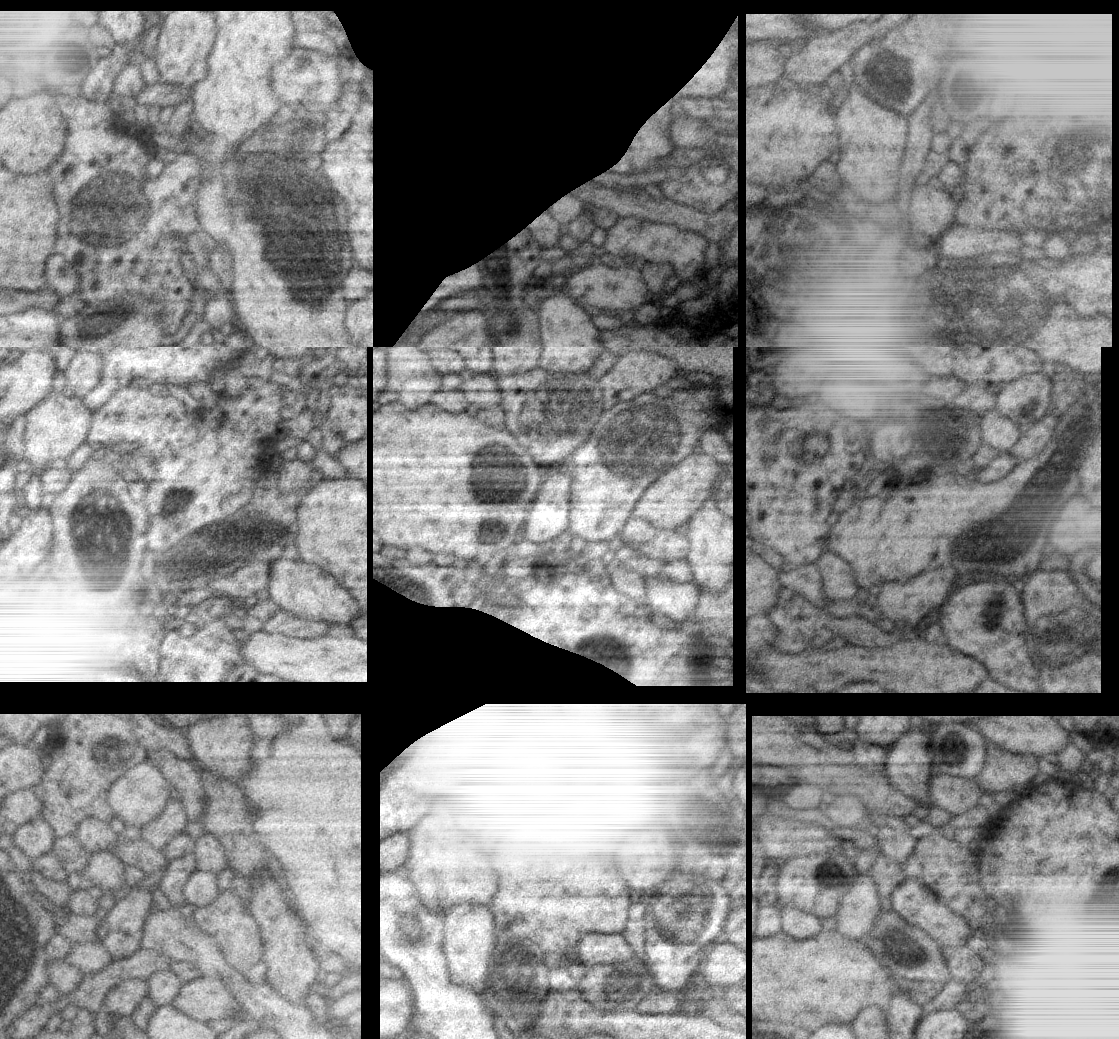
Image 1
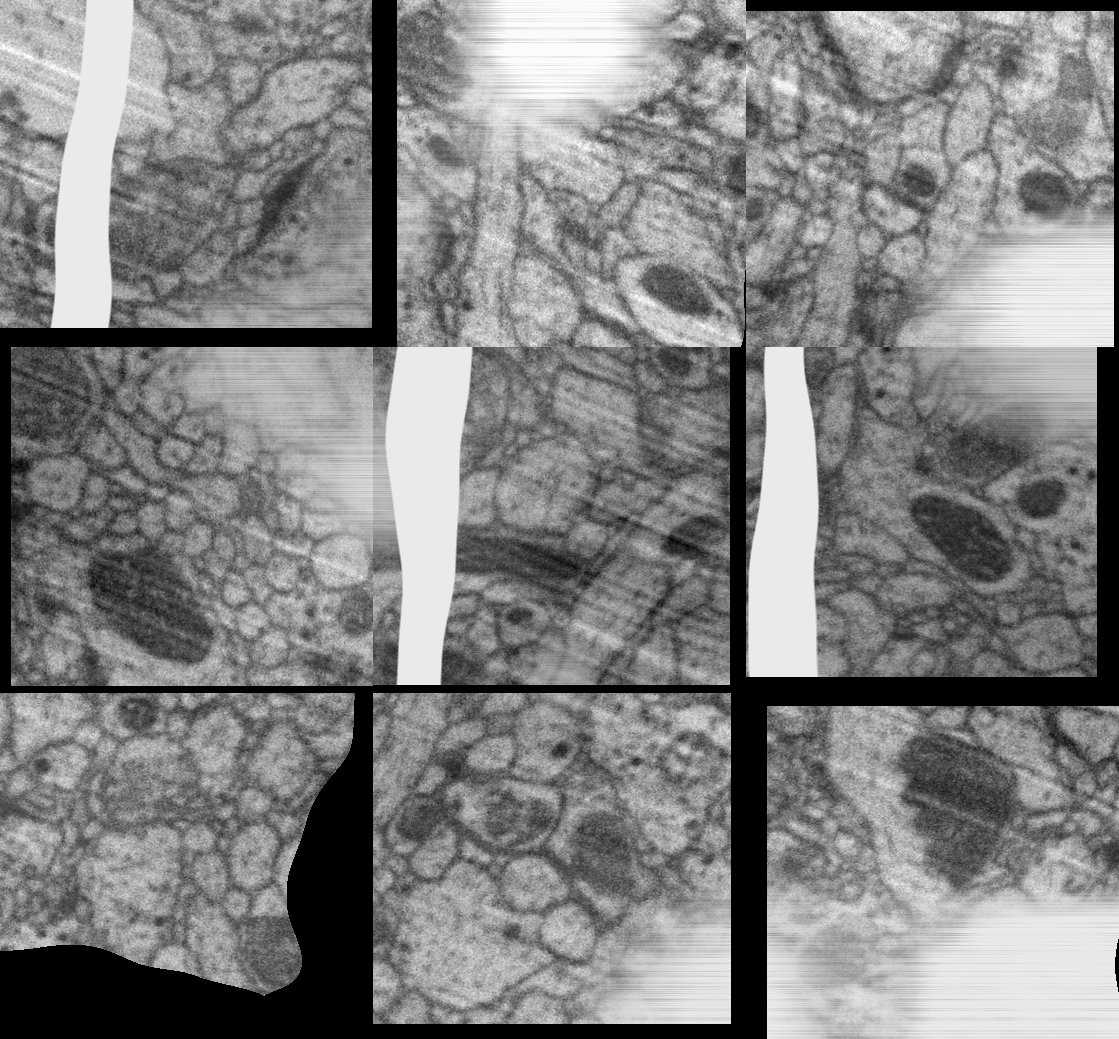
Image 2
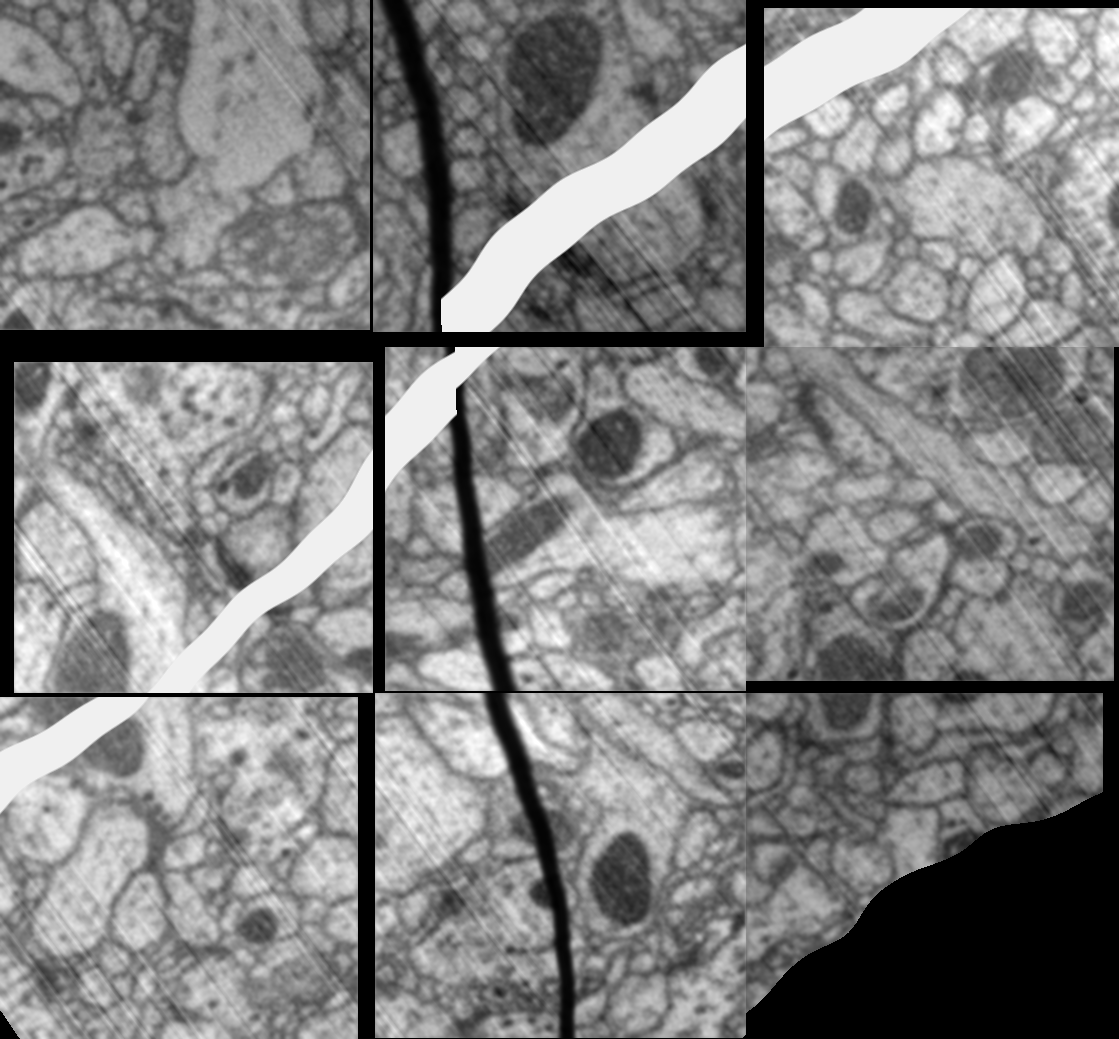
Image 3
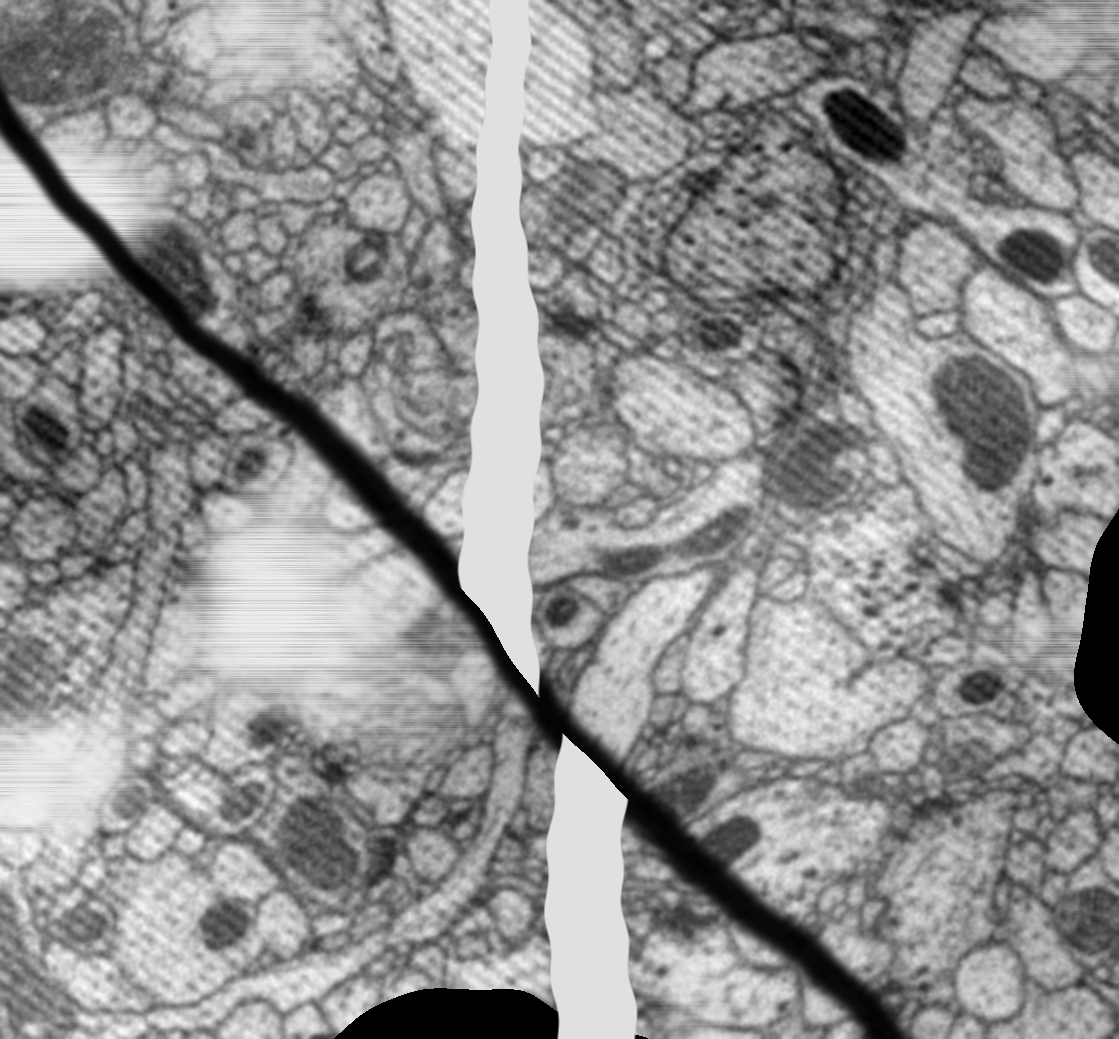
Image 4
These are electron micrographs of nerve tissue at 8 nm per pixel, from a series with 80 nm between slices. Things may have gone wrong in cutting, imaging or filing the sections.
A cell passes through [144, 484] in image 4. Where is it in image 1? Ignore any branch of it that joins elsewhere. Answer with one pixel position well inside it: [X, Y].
[898, 846]

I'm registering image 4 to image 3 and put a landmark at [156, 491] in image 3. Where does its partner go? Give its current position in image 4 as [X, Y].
[814, 282]

